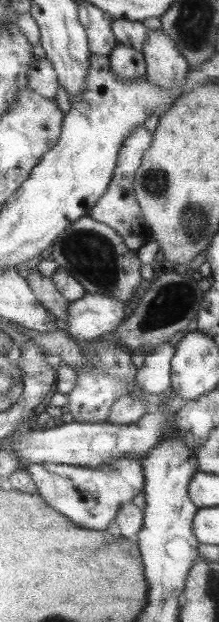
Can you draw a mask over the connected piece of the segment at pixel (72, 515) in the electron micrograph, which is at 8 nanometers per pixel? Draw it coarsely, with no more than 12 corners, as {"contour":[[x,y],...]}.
{"contour":[[130,455],[32,463],[38,494],[79,527],[114,528],[147,483]]}

